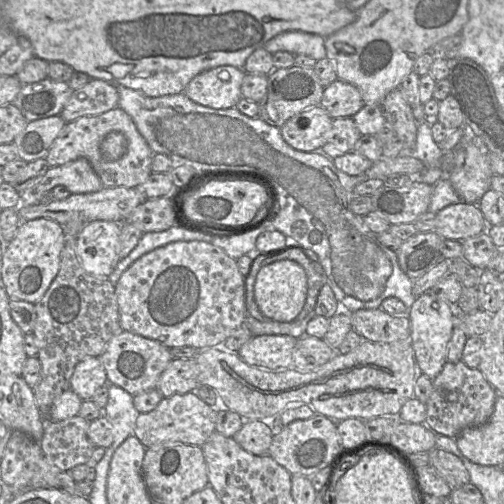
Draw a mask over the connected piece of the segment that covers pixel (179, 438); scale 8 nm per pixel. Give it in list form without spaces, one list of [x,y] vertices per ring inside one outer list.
[[[195,393],[171,395],[163,398],[152,411],[138,415],[133,435],[146,448],[158,446],[165,442],[181,442],[200,447],[215,432],[217,412]]]

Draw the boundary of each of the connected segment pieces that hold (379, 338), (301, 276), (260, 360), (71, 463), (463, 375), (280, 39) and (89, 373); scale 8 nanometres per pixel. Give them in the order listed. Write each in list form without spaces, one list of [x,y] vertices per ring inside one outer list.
[[[380,308],[351,313],[352,329],[365,340],[390,343],[410,339],[408,316],[393,316]]]
[[[280,260],[259,270],[254,285],[254,298],[264,316],[277,322],[290,322],[303,309],[307,291],[307,275],[304,268],[293,260]]]
[[[288,335],[254,336],[237,352],[251,366],[263,369],[285,369],[292,366],[297,338]]]
[[[76,415],[62,421],[45,420],[40,446],[61,471],[85,464],[96,448],[88,439],[90,421]]]
[[[462,360],[446,362],[440,373],[433,379],[433,391],[426,403],[425,425],[436,434],[457,437],[463,430],[487,422],[494,412],[497,392],[478,368],[468,367]]]
[[[302,31],[282,32],[267,41],[263,48],[271,54],[287,51],[294,55],[304,54],[316,61],[326,57],[325,38]]]
[[[92,356],[77,363],[70,379],[70,389],[85,401],[106,383],[107,374],[100,357]]]

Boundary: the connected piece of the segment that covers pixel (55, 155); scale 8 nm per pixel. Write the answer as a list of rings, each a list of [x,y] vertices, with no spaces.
[[[116,107],[96,116],[84,116],[66,123],[45,159],[49,167],[55,167],[84,158],[104,187],[136,187],[151,175],[154,155],[132,118],[123,109]]]

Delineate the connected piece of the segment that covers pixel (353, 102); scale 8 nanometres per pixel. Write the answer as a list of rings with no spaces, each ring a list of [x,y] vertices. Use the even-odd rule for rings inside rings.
[[[337,79],[324,89],[320,106],[336,119],[352,117],[363,108],[364,102],[354,85]]]

